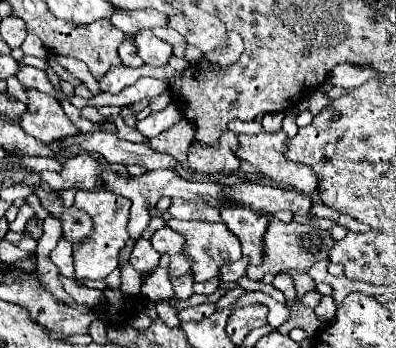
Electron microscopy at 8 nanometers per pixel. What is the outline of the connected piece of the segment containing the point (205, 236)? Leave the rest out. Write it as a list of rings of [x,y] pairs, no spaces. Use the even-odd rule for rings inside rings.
[[[170,219],[166,221],[166,227],[172,231],[180,233],[186,243],[184,243],[184,255],[192,261],[192,275],[198,283],[204,283],[212,277],[220,277],[220,265],[238,261],[242,257],[240,253],[240,241],[236,235],[224,225],[224,223],[206,223],[206,221],[176,221]]]

